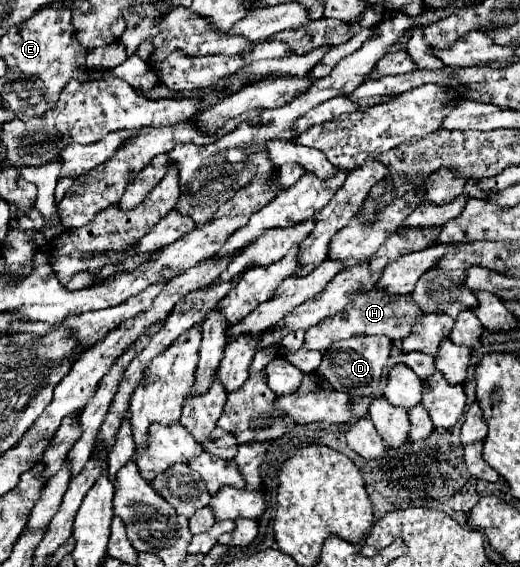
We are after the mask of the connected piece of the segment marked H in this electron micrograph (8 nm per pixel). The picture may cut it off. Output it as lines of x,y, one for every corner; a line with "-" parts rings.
371,289
371,291
355,297
353,303
347,305
337,315
327,317
327,319
323,319
323,323
317,323
315,327
307,329
301,349
325,351
333,341
347,339
351,335
387,335
397,341
411,333
411,325
413,325
415,317
419,317
419,315
421,315
421,309
415,305
411,295
387,295
387,293

